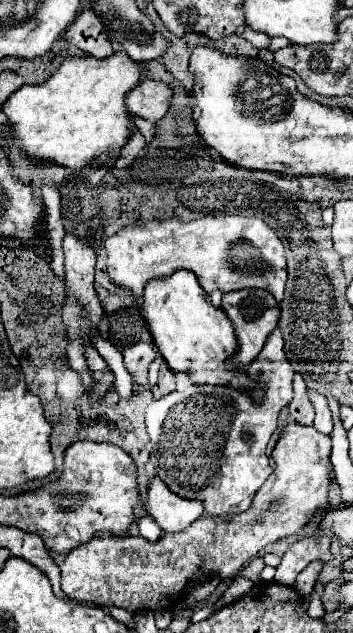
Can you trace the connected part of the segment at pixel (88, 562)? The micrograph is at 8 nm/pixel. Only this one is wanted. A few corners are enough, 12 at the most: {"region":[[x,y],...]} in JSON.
{"region":[[288,425],[274,471],[226,525],[202,515],[158,541],[92,537],[68,597],[176,607],[330,507],[330,437]]}

